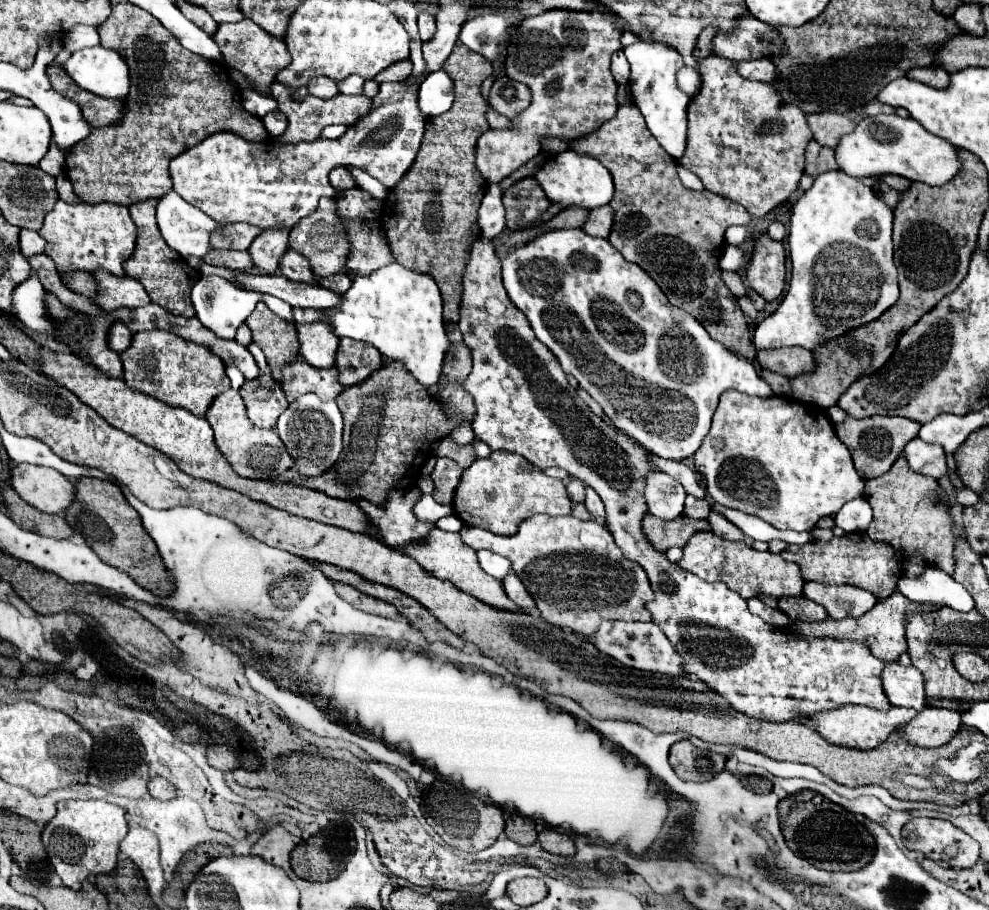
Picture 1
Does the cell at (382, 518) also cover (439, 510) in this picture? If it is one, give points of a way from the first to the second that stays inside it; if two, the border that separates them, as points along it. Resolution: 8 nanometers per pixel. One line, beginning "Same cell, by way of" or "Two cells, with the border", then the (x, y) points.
Two cells, with the border (421, 494), (421, 497), (415, 500), (413, 506), (414, 515), (423, 522), (430, 522), (435, 524)

